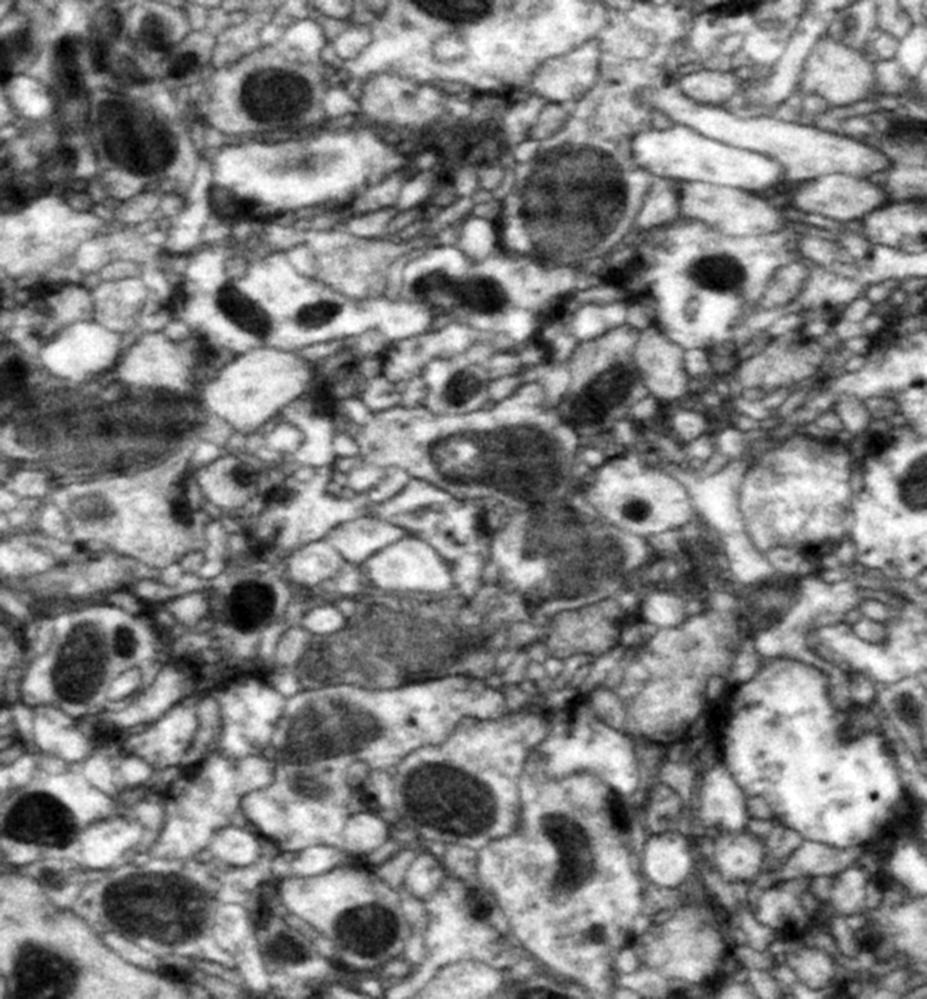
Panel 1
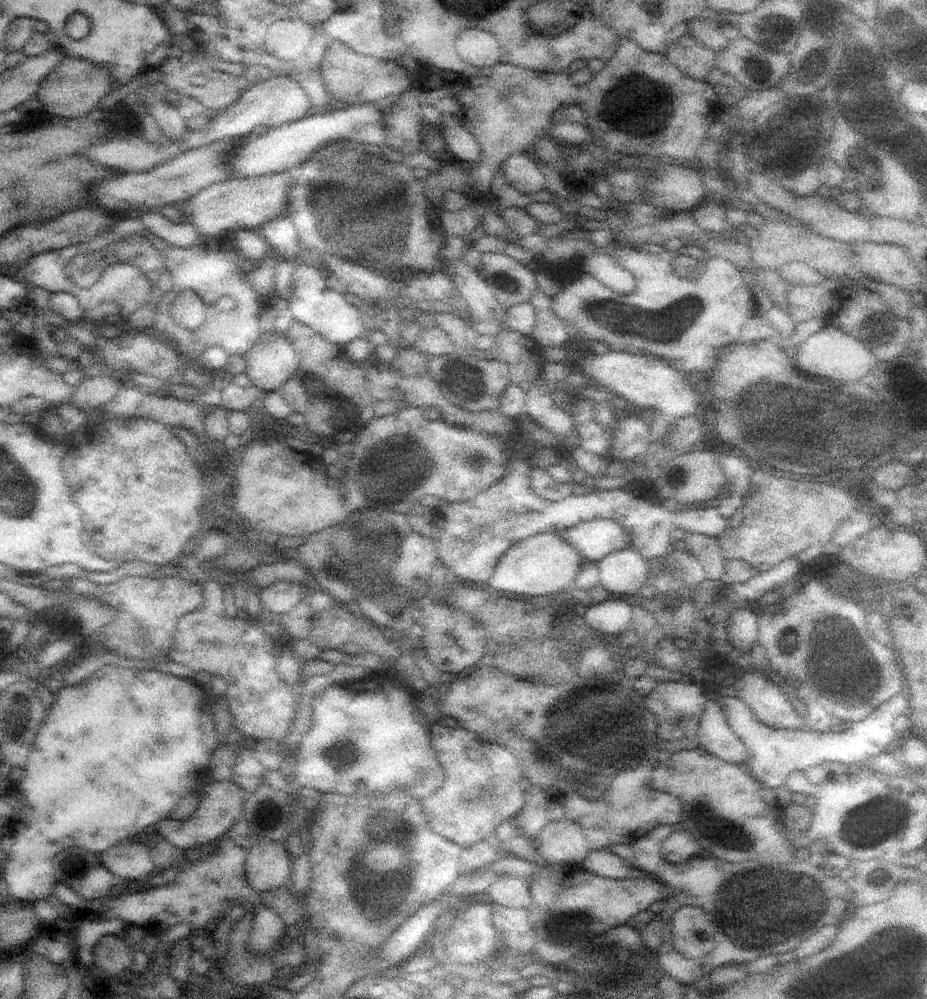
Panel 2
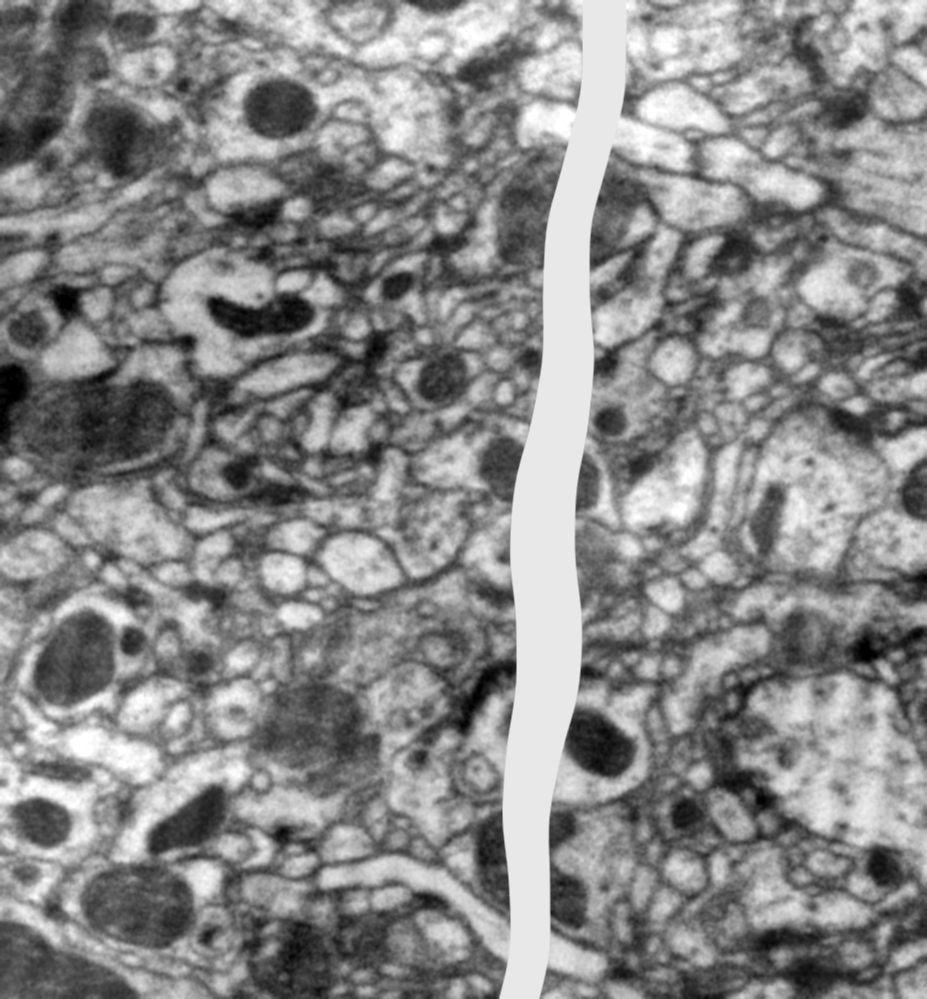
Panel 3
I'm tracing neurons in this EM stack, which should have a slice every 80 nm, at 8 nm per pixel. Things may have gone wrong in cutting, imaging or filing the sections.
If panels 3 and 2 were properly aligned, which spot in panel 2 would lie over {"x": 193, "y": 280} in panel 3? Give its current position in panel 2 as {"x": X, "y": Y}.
{"x": 715, "y": 282}

